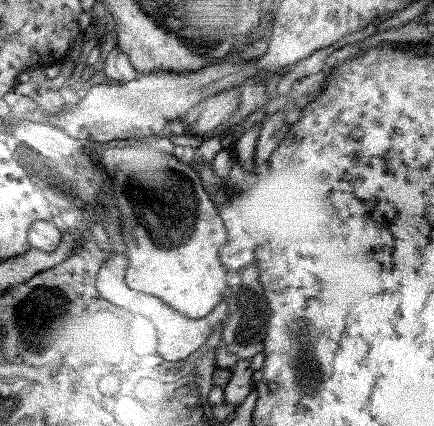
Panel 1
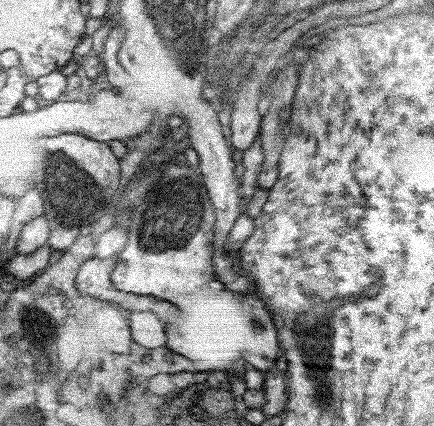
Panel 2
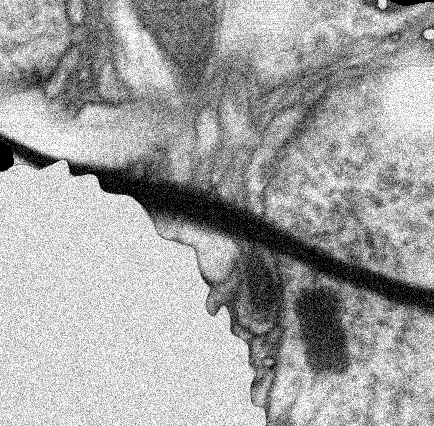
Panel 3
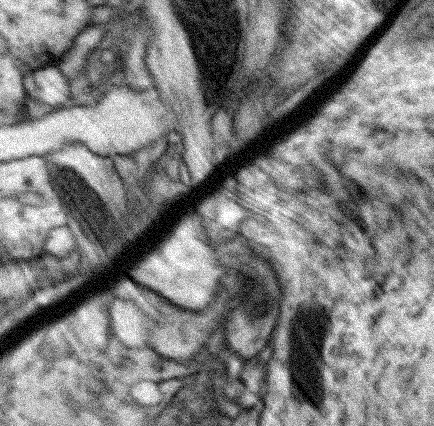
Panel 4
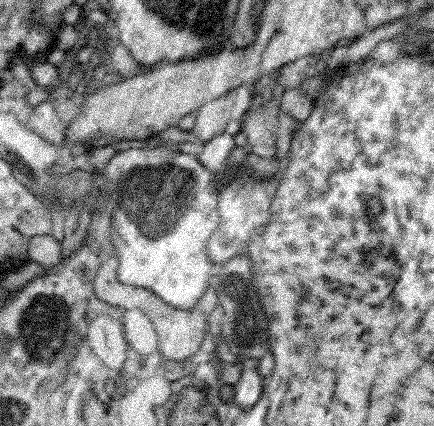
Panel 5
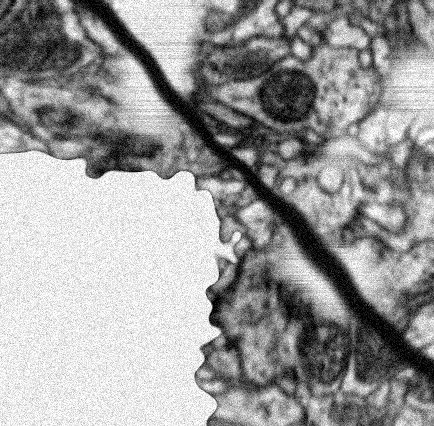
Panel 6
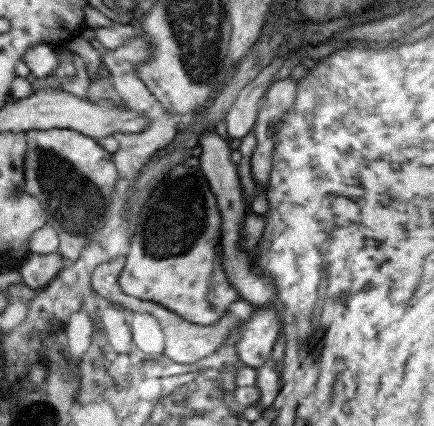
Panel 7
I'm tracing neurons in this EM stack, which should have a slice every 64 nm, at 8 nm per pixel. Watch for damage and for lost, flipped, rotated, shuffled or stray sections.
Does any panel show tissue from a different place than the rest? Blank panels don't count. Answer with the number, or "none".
6

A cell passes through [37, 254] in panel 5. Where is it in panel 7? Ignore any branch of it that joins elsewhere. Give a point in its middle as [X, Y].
[44, 241]

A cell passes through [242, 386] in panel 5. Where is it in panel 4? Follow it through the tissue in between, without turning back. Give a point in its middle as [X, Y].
[252, 376]

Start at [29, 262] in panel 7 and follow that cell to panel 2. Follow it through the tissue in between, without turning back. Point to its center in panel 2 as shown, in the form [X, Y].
[23, 268]

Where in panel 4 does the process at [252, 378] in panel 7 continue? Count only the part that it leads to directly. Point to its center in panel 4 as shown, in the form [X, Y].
[235, 366]

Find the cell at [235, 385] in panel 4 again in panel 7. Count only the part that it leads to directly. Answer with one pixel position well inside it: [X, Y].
[246, 396]

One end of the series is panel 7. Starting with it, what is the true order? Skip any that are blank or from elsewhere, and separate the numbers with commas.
7, 2, 4, 3, 1, 5

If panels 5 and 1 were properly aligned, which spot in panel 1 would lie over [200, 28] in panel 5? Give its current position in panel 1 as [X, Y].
[201, 30]

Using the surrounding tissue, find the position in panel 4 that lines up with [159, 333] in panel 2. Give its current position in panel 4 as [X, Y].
[146, 332]

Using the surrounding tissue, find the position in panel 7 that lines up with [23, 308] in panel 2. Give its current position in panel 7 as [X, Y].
[40, 309]

